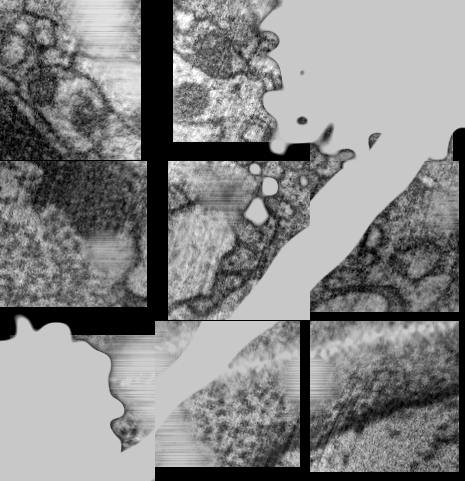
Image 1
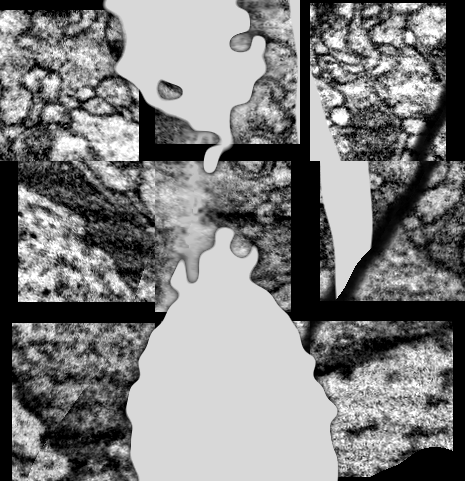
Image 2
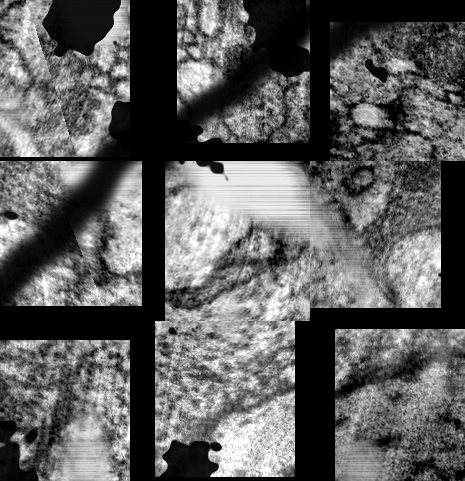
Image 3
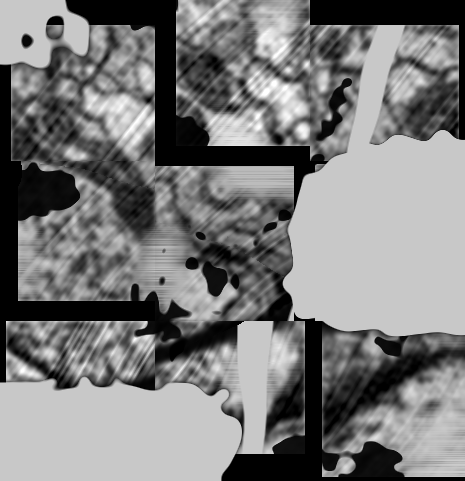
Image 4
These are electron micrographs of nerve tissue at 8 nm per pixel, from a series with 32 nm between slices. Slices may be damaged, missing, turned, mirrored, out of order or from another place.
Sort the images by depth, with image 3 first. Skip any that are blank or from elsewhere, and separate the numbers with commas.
3, 1, 2, 4

